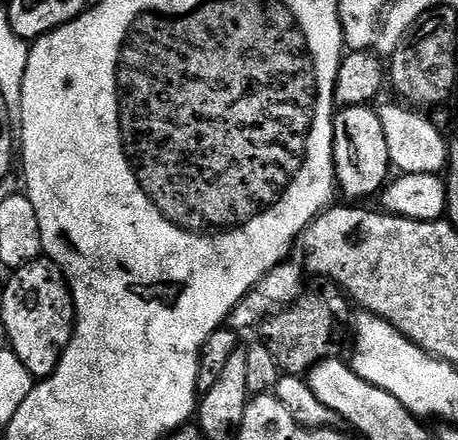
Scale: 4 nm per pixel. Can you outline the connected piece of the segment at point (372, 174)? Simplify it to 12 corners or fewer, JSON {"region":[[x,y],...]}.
{"region":[[371,106],[337,110],[332,160],[345,200],[389,182],[386,133]]}

